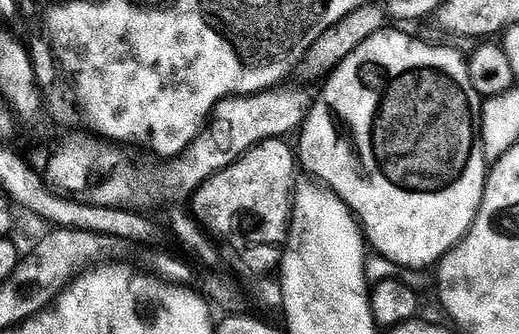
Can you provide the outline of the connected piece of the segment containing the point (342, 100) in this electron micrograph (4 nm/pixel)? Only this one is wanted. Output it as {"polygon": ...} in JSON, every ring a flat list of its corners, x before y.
{"polygon":[[383,29,374,33,360,45,331,74,323,80,320,95,313,98,308,108,308,118,304,120,299,132,298,163,309,171,313,180,319,181,342,200,356,216,366,240,367,246,375,254,385,255,397,268,428,267,439,264,440,260,468,234,484,196,484,186,488,180,489,162,485,159,484,146,480,136,480,116,482,96,474,89,468,72,468,60,459,55,452,47,435,47,432,43,423,43,404,31]]}

